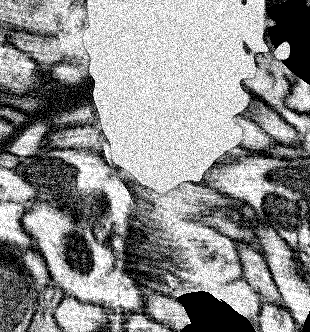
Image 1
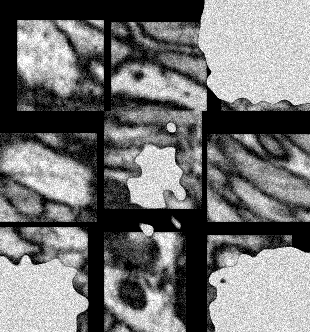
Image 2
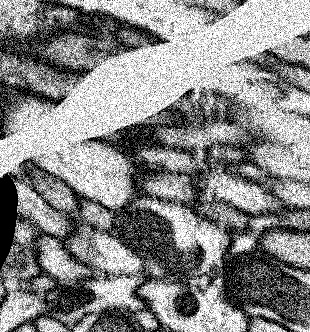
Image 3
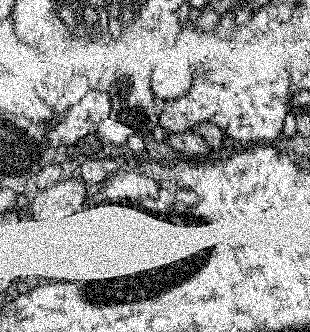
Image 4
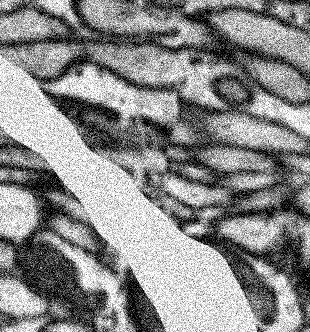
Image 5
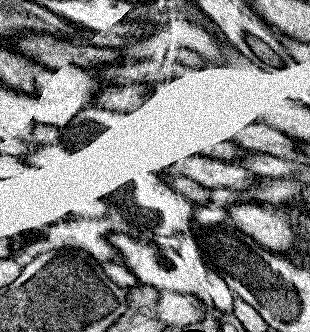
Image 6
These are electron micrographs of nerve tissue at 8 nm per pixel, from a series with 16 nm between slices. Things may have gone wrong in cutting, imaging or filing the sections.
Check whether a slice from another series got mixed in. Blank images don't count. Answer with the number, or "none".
4

